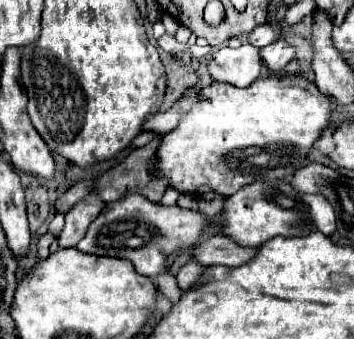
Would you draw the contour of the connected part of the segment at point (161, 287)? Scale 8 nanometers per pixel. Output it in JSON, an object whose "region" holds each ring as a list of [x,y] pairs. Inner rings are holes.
{"region":[[[170,273],[160,275],[158,279],[154,279],[154,285],[156,285],[156,287],[158,287],[158,291],[160,291],[160,293],[164,293],[172,303],[176,303],[176,301],[180,299],[180,295],[182,295],[182,289],[178,289],[176,279],[174,279]]]}

